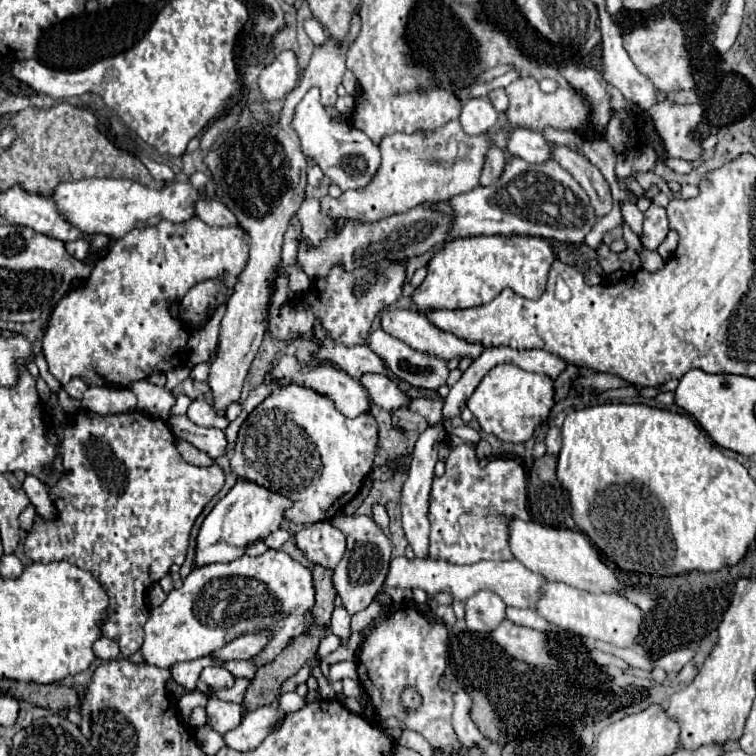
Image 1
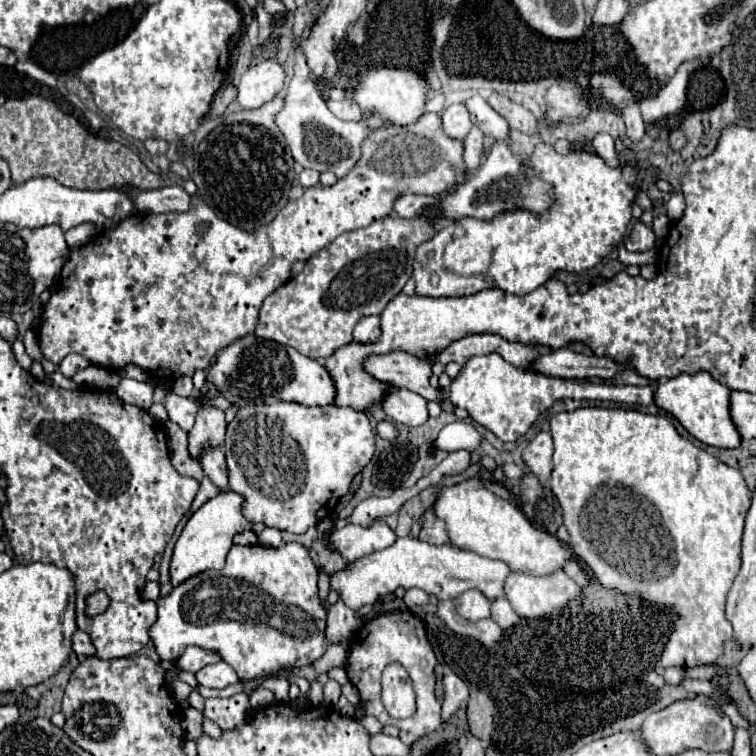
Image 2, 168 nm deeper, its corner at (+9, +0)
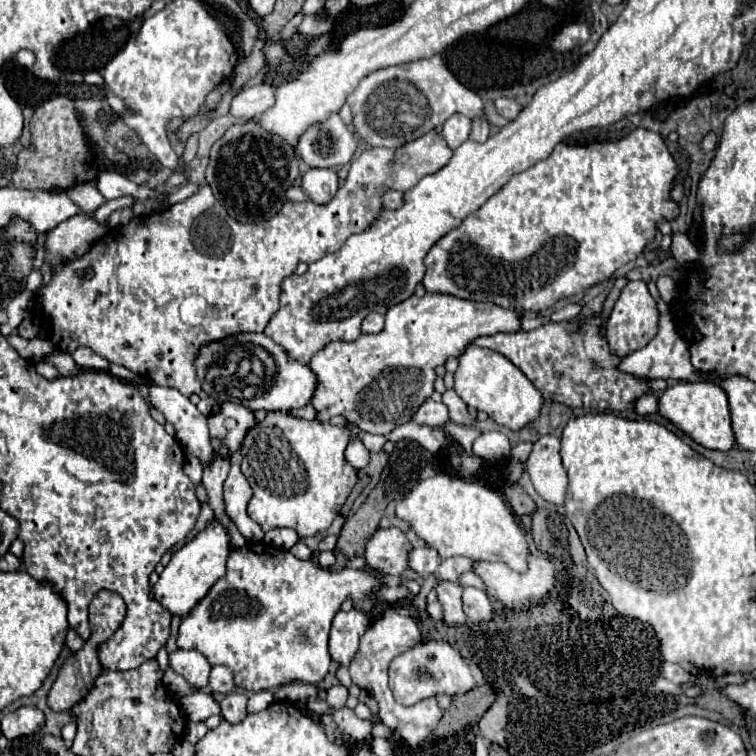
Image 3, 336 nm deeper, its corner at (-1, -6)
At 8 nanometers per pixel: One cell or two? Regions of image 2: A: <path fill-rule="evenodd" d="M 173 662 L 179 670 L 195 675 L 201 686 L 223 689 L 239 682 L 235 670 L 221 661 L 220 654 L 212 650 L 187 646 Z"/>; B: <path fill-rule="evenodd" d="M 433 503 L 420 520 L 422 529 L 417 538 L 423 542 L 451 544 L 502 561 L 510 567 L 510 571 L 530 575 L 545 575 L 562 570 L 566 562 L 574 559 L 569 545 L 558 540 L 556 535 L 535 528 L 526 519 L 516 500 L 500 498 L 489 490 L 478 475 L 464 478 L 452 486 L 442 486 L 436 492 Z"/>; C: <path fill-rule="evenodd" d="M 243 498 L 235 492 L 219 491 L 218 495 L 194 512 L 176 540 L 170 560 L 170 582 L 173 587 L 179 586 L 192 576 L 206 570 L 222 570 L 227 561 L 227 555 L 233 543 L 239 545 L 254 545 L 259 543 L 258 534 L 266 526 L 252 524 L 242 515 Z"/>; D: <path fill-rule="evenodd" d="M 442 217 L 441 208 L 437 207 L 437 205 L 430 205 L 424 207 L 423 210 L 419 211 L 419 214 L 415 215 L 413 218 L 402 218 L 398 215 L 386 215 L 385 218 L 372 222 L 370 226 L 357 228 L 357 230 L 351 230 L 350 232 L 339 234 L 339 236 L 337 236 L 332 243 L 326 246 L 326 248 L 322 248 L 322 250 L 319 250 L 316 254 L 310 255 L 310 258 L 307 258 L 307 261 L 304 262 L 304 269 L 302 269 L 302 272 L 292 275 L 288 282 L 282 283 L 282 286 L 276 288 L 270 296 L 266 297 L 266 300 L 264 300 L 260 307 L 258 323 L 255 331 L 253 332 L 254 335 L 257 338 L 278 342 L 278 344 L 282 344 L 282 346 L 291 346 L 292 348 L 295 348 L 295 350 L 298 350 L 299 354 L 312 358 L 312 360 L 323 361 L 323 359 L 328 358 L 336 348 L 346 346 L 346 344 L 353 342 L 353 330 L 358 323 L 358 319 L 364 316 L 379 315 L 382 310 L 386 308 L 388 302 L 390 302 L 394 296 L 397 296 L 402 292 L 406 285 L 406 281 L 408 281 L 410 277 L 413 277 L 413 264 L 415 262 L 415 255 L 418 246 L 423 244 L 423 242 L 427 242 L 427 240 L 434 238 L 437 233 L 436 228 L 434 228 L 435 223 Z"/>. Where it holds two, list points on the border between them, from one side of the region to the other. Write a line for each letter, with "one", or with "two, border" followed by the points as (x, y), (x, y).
A: two, border (220, 661), (204, 665), (194, 674)
B: two, border (432, 507), (433, 513), (442, 521), (446, 537), (450, 543)
C: two, border (256, 535), (250, 529), (243, 529), (232, 538), (233, 542)
D: one

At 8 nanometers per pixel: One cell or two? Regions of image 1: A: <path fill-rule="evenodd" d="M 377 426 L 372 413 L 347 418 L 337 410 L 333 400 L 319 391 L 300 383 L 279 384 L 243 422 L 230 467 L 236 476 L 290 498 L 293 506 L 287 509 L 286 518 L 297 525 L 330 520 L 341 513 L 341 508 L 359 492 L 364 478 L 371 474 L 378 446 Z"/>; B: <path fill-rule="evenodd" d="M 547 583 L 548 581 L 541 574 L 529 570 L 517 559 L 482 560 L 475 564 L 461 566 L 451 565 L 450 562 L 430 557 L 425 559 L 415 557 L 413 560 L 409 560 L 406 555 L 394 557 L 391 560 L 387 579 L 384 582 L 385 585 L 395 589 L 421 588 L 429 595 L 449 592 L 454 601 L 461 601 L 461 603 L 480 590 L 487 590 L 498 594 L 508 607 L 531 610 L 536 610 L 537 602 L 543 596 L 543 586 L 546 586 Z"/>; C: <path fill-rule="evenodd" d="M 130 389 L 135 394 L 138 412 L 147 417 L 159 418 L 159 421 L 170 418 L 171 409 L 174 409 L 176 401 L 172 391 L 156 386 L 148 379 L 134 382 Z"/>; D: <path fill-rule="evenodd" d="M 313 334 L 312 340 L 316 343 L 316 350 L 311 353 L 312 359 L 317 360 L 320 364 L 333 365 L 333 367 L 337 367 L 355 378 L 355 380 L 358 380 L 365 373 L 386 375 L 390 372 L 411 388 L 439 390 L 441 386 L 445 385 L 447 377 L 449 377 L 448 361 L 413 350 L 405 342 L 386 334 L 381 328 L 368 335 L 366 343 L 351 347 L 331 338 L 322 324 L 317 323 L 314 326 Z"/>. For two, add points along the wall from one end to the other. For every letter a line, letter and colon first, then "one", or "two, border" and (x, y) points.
A: one
B: one
C: one
D: two, border (367, 342), (368, 346), (384, 361), (387, 372)

